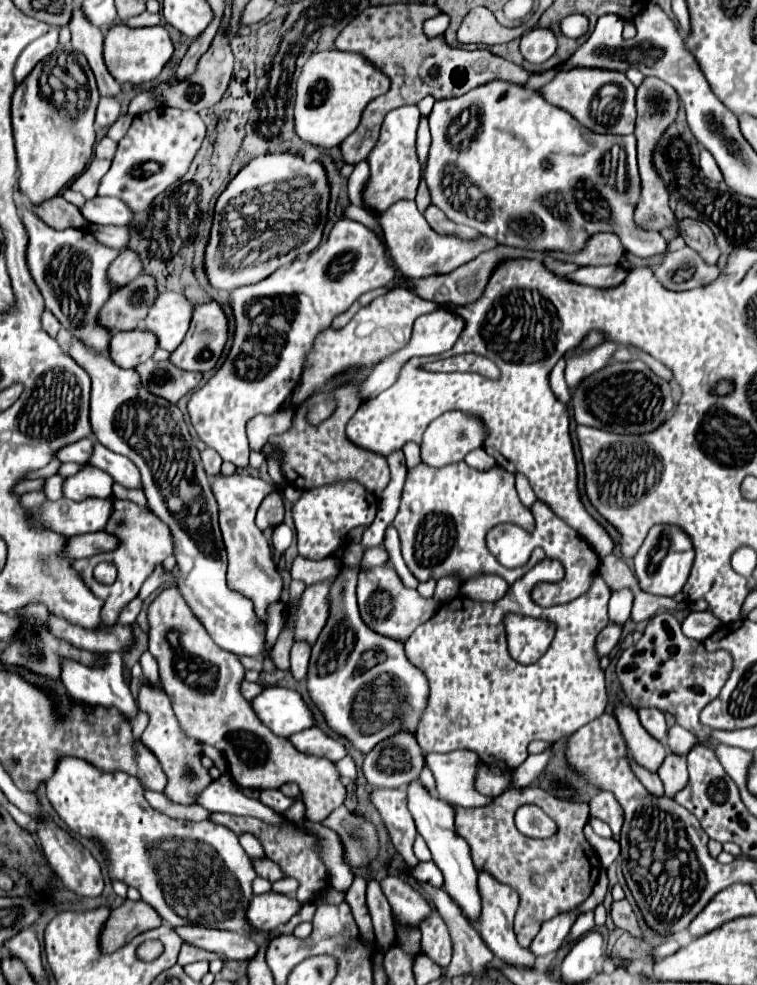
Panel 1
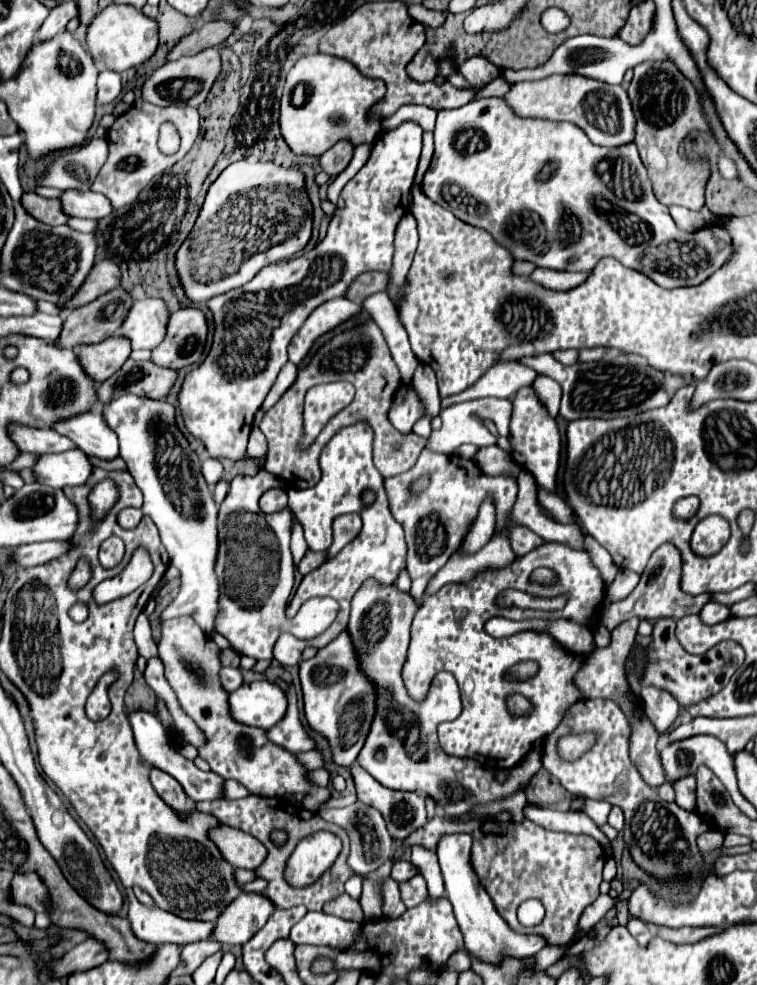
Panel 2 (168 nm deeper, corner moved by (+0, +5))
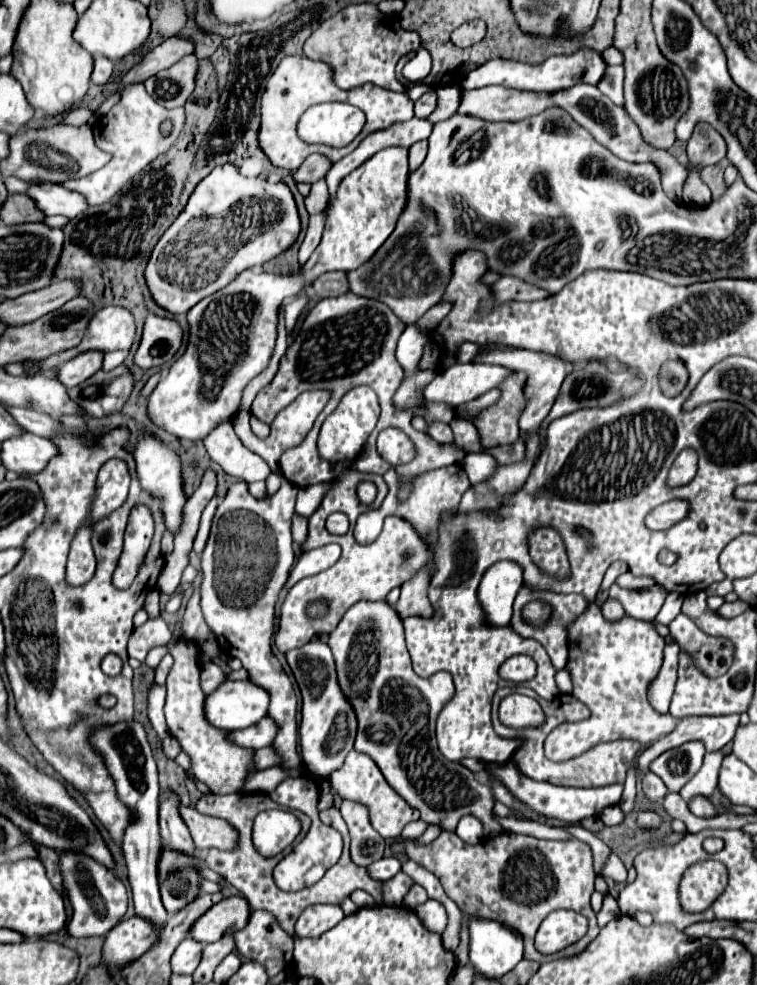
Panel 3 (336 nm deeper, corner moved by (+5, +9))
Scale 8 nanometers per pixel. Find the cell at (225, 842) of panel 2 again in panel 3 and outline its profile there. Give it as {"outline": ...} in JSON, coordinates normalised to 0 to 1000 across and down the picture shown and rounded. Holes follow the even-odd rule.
{"outline":[[[238,817],[238,827],[251,842],[256,858],[264,864],[275,864],[275,862],[306,864],[314,860],[314,844],[301,834],[264,827],[259,825],[256,819],[243,819],[243,817]]]}

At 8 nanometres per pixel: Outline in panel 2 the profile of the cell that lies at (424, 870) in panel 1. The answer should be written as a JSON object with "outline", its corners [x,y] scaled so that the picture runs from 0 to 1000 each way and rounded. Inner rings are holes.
{"outline":[[[524,872],[524,874],[519,876],[517,890],[519,890],[524,896],[532,896],[532,894],[543,892],[546,888],[551,888],[551,882],[548,882],[548,878],[543,878],[540,874],[535,874],[535,872]]]}

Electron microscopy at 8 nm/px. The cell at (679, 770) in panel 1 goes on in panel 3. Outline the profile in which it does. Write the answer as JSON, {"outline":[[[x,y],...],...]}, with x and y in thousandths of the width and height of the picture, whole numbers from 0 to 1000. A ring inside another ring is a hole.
{"outline":[[[919,807],[909,813],[909,821],[919,827],[919,829],[943,829],[946,825],[946,817],[930,809],[930,807]]]}

